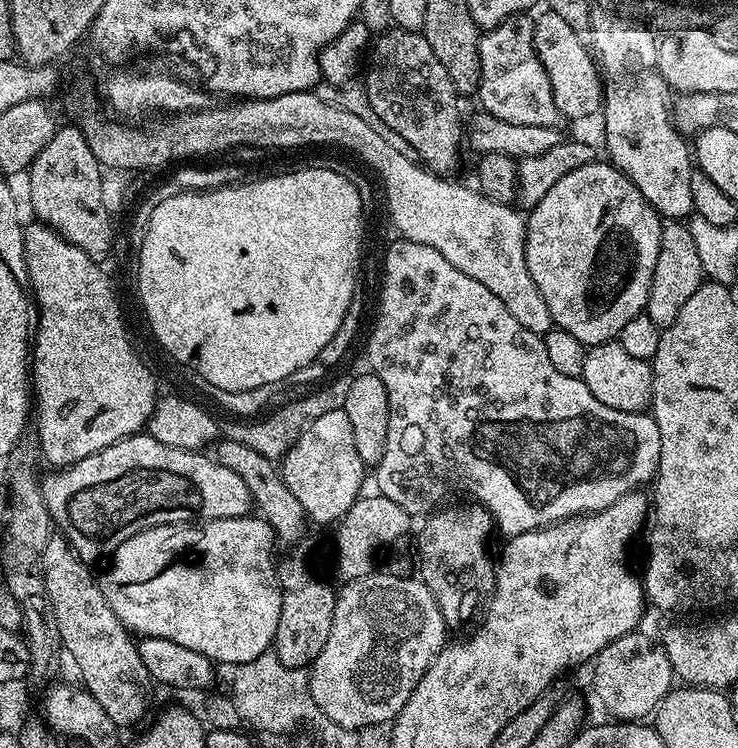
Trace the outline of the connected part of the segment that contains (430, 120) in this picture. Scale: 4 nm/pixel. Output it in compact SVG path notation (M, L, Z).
M395 26L381 31L371 45L370 55L366 60L366 72L367 70L368 77L362 80L362 87L369 96L369 106L372 107L375 119L387 131L398 134L399 137L406 138L406 141L412 143L428 171L442 177L452 174L460 164L460 142L462 146L466 136L465 125L462 122L460 125L462 100L454 82L450 82L450 74L446 74L446 66L442 66L438 54L430 50L430 42L426 42L423 31L411 32Z

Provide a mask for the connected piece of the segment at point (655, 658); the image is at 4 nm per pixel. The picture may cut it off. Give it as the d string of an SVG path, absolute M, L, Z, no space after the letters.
M628 632L610 642L591 665L592 688L601 706L612 715L609 717L620 722L640 722L651 717L674 687L674 673L666 650L657 641L655 644L650 637L643 636L642 632Z

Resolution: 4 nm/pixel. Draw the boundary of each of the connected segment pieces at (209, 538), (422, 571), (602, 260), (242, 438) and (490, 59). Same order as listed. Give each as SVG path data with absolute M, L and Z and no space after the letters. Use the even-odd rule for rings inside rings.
M249 514L238 518L222 518L221 520L206 520L191 524L163 524L142 530L134 534L134 538L126 538L122 546L112 551L107 561L108 569L99 573L98 583L110 610L118 614L124 627L137 637L166 638L170 642L178 642L178 646L186 646L186 650L198 650L204 656L208 656L217 665L232 664L239 666L258 658L262 653L273 647L278 630L278 614L282 614L282 594L280 593L280 580L276 576L278 556L275 556L278 541L274 530L261 520L259 515Z
M475 502L464 503L468 504L433 511L423 521L424 529L418 535L418 576L434 594L434 602L438 602L438 610L442 610L449 629L470 623L496 589L494 556L488 553L488 539L492 532L494 536L492 514Z
M595 158L588 165L579 166L576 170L564 174L527 213L526 227L528 230L526 266L530 270L530 278L534 278L534 282L538 286L538 294L542 294L542 298L546 298L546 306L550 309L550 318L555 327L574 334L574 338L578 338L578 342L582 342L585 346L607 344L619 337L622 326L626 326L626 322L630 322L630 318L641 315L647 309L650 282L654 278L654 265L658 262L662 217L649 206L646 198L642 198L638 186L634 186L634 182L630 182L630 178L626 178L626 174L622 174L611 162Z
M351 375L340 376L323 390L296 398L282 405L266 418L261 417L255 420L221 419L219 421L220 433L225 439L241 442L244 446L249 446L250 450L257 450L263 457L268 457L274 462L279 461L283 459L285 453L292 448L294 442L315 419L320 418L322 414L329 413L330 410L343 408L347 392L350 391L351 381Z
M521 14L503 20L496 28L489 28L480 38L480 91L479 107L496 118L517 126L542 126L555 128L562 117L554 102L550 78L534 50L534 20L531 15Z

